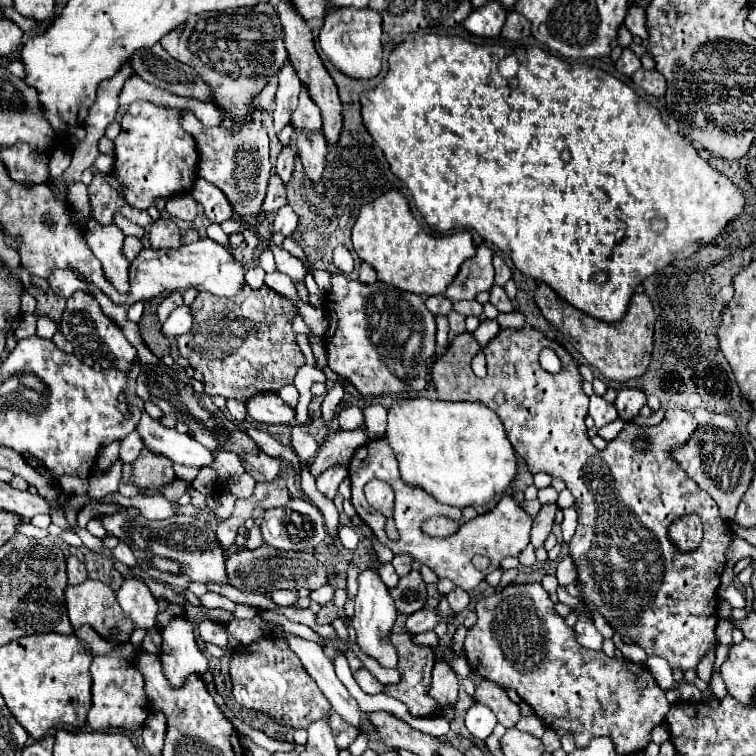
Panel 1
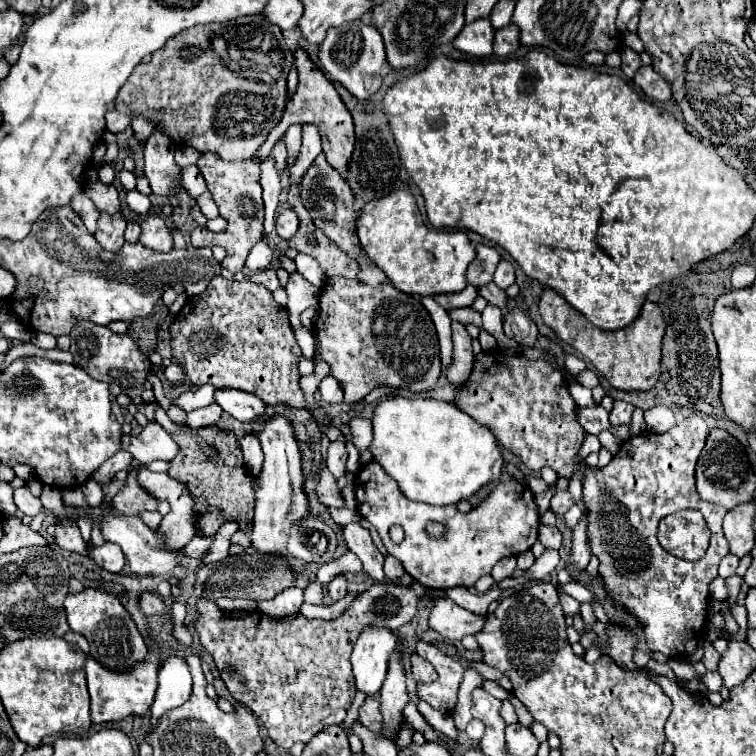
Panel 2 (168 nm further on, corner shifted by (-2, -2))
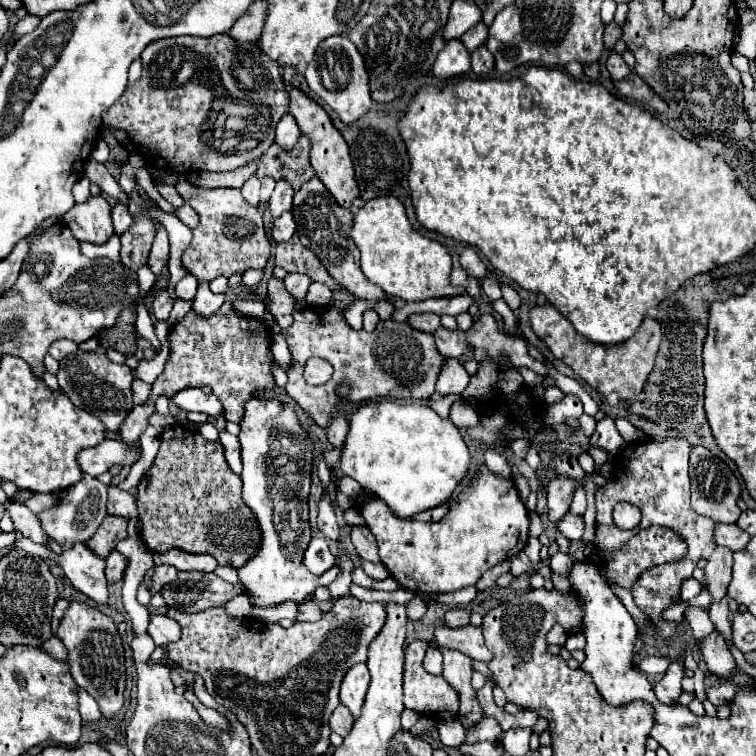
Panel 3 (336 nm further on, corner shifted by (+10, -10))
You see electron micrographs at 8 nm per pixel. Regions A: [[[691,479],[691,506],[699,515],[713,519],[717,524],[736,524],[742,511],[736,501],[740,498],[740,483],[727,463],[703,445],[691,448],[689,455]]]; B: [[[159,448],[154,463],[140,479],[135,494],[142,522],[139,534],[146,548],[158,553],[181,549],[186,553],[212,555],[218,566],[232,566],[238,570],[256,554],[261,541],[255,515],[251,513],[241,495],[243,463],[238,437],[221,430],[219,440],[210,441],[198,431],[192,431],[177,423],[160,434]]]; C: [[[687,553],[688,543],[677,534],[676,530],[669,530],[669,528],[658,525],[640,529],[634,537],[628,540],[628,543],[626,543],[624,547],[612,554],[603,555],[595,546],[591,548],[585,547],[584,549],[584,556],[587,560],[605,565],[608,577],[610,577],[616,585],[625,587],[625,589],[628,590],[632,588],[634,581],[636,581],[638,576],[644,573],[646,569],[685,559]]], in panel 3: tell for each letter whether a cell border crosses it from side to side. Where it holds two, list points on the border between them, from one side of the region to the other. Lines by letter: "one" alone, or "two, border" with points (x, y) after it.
A: one
B: two, border (219, 439), (227, 465), (240, 476)
C: one

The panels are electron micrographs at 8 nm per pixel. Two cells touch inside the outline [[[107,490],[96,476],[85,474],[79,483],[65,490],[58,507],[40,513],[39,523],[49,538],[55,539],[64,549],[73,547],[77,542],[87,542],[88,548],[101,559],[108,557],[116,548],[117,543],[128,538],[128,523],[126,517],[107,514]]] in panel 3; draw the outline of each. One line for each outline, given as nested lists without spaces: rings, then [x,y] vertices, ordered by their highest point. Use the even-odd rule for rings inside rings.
[[[85,474],[79,483],[65,490],[58,507],[40,513],[37,519],[49,538],[55,539],[64,549],[75,546],[77,542],[87,542],[107,515],[107,490],[108,486],[96,476]]]
[[[107,514],[103,522],[98,526],[95,535],[88,539],[88,548],[101,559],[108,557],[109,553],[116,548],[117,543],[128,538],[128,523],[126,517]]]

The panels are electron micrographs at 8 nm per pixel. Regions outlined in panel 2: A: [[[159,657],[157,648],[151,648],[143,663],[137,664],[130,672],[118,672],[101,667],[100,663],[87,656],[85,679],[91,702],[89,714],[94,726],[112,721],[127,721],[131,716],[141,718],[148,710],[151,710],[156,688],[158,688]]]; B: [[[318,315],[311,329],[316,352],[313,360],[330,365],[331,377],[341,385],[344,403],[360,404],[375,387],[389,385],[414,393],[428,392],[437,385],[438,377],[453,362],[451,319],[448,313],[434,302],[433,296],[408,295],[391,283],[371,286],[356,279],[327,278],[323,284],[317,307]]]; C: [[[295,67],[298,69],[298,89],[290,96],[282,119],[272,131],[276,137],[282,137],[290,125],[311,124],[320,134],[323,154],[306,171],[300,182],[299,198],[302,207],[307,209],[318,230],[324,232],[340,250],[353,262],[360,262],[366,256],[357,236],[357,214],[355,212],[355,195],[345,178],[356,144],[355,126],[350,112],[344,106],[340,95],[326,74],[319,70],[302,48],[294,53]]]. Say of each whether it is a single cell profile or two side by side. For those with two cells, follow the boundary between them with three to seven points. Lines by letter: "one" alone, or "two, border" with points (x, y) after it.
A: one
B: two, border (419, 296), (419, 302), (428, 312), (433, 322), (438, 340), (440, 363), (444, 368)
C: two, border (323, 154), (325, 160), (344, 178)

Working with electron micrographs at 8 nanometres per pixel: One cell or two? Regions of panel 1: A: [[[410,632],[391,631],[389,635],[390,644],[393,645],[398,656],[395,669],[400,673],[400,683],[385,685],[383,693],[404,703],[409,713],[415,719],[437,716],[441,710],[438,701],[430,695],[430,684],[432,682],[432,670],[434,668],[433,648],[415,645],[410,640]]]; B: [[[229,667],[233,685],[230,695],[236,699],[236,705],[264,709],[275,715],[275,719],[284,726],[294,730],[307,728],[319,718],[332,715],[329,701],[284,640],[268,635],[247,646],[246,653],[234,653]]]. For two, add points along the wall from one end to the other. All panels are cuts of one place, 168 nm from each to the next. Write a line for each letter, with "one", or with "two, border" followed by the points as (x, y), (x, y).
A: one
B: one

